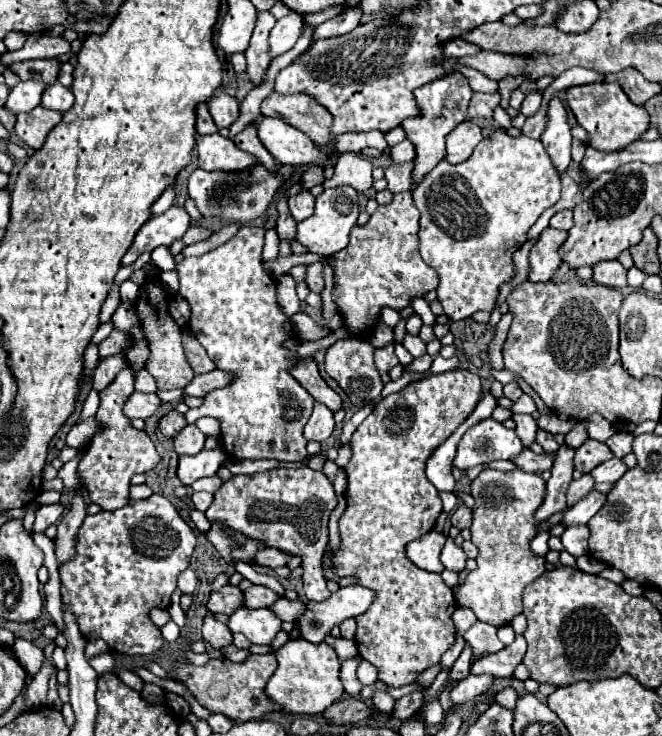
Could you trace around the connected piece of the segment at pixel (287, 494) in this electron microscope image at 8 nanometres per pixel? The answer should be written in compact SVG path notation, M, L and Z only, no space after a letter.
M310 467L270 469L264 473L234 475L230 481L224 481L224 485L214 493L206 517L212 523L220 521L248 537L260 539L268 543L268 547L302 555L304 595L310 601L326 601L330 591L323 575L322 555L328 543L328 517L334 505L334 489L322 471L312 471Z

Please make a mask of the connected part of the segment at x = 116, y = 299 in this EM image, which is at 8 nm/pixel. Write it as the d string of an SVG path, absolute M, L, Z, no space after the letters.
M114 285L112 289L110 289L110 297L104 301L104 305L102 305L102 313L100 313L100 323L106 323L106 321L110 321L110 317L112 317L112 313L116 311L116 307L120 305L120 295L118 295L118 287Z

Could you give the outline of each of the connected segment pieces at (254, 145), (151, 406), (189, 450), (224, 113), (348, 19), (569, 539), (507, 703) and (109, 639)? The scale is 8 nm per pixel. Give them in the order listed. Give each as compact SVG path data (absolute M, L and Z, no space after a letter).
M248 125L244 131L240 131L236 137L234 137L234 143L242 149L242 151L248 151L252 153L254 157L258 157L270 171L276 171L278 169L278 161L264 149L264 145L260 143L260 139L256 137L256 129L252 125Z
M134 391L128 401L124 403L124 415L128 419L134 419L134 417L140 417L140 419L148 419L150 415L156 413L156 409L160 407L160 399L156 397L156 393L140 393L140 391Z
M186 425L176 437L174 437L174 451L178 455L196 455L204 447L204 435L196 425Z
M220 89L218 93L214 93L208 99L208 109L210 109L210 115L212 115L218 129L230 127L238 119L238 113L240 113L238 99L228 95L224 89Z
M354 7L354 9L346 9L344 15L336 15L334 19L324 21L322 25L318 25L314 29L312 41L316 41L316 39L332 39L332 37L340 37L340 35L350 33L352 29L358 27L360 13L362 13L360 7Z
M578 525L578 527L568 527L566 531L564 531L564 535L562 535L562 545L564 545L564 549L570 553L570 555L574 555L574 557L578 557L578 555L582 555L582 553L586 553L588 551L588 527L586 525Z
M506 687L506 689L502 689L502 691L496 695L496 703L504 705L504 707L508 707L508 709L514 709L518 697L520 697L520 695L516 693L514 687Z
M158 493L142 501L130 501L114 511L88 515L76 535L76 555L60 567L62 607L76 617L82 637L88 641L102 639L112 651L126 655L156 653L166 641L162 631L152 623L150 611L154 607L170 607L170 597L176 591L176 577L188 567L194 545L196 537L190 525L178 515L176 507Z

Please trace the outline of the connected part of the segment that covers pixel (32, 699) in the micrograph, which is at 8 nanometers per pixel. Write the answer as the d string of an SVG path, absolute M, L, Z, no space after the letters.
M44 657L44 663L40 667L40 673L34 675L28 691L26 691L26 709L44 707L46 705L46 693L48 693L48 681L54 673L54 665L48 657Z

